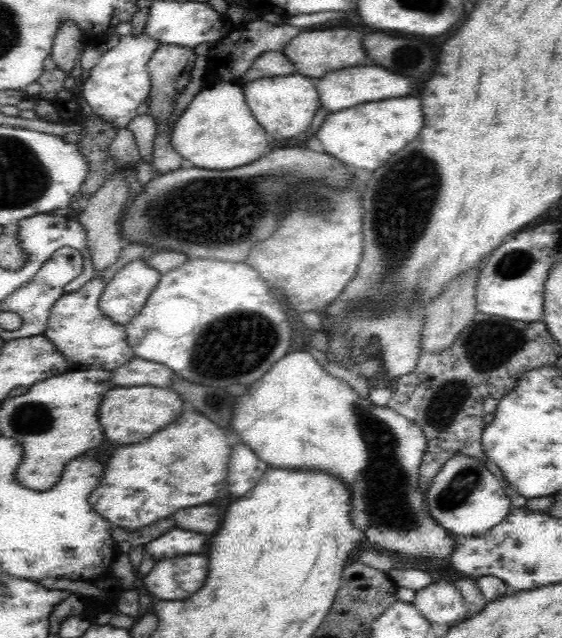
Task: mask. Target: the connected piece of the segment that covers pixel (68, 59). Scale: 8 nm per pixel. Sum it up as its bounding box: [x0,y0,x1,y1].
[52,20,82,76]

